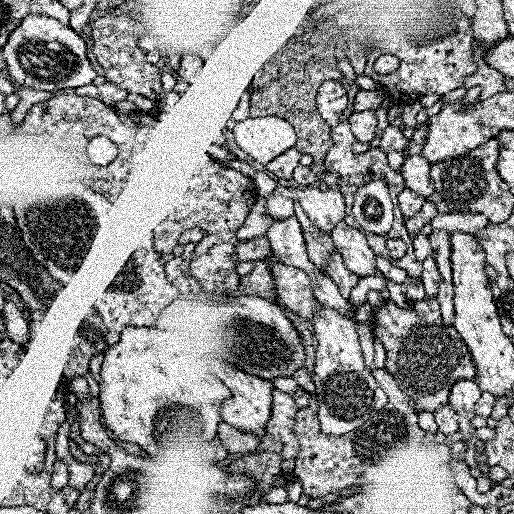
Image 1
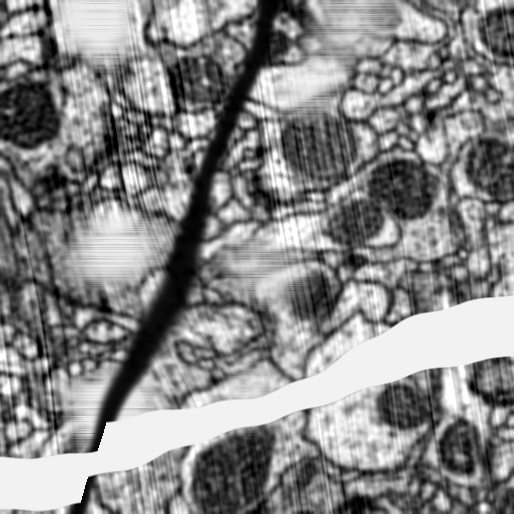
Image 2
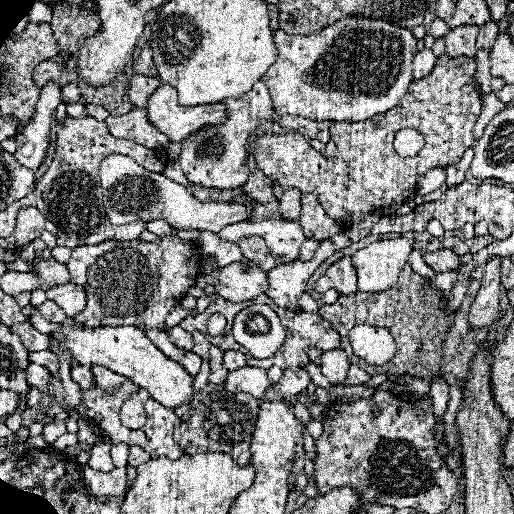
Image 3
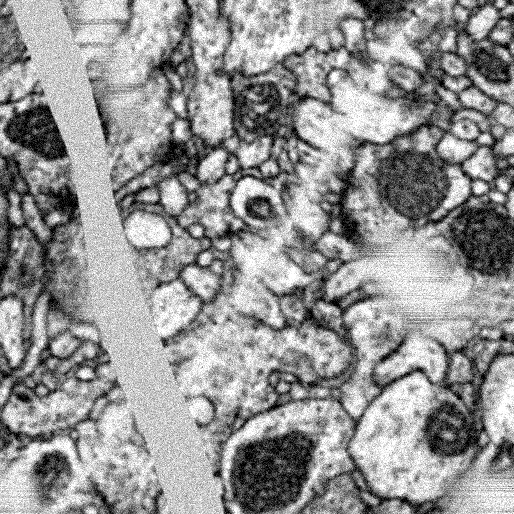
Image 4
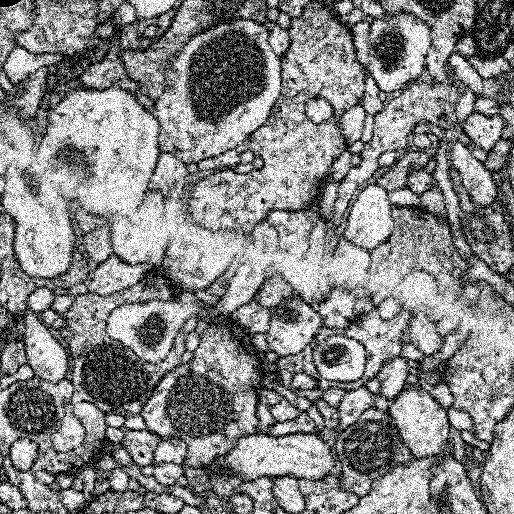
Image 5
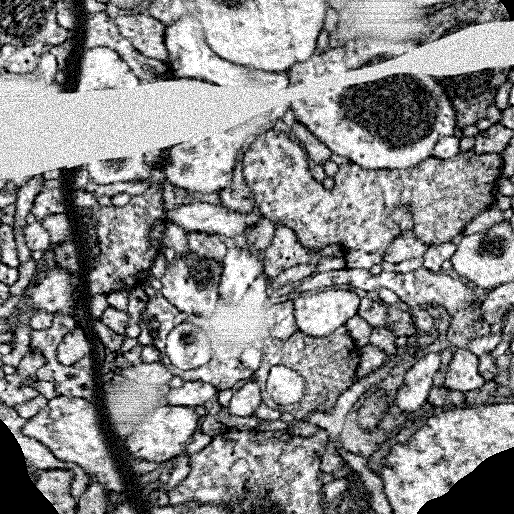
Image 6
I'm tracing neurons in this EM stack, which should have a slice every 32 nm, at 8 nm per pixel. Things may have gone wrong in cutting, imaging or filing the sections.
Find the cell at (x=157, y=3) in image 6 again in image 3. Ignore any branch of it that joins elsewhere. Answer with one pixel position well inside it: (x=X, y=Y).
(x=143, y=87)

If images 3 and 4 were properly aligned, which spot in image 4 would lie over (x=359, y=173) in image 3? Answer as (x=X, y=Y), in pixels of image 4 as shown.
(x=237, y=366)

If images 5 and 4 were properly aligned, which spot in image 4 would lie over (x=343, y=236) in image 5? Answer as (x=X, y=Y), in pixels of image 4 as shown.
(x=203, y=302)

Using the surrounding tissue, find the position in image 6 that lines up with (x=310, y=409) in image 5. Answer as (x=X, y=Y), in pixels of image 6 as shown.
(x=128, y=341)

